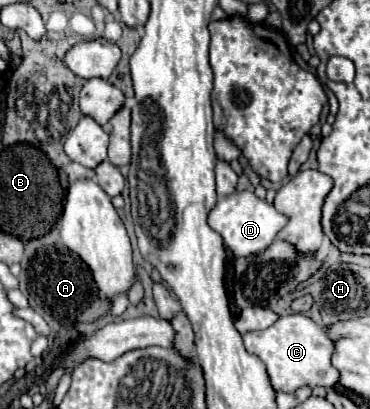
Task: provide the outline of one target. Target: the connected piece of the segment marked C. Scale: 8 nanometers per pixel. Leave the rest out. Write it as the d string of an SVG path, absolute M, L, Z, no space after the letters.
M306 315L280 317L272 327L244 335L244 347L266 365L274 391L294 393L300 387L334 387L340 381L340 373L330 363L334 341L328 335L328 327L314 323Z

